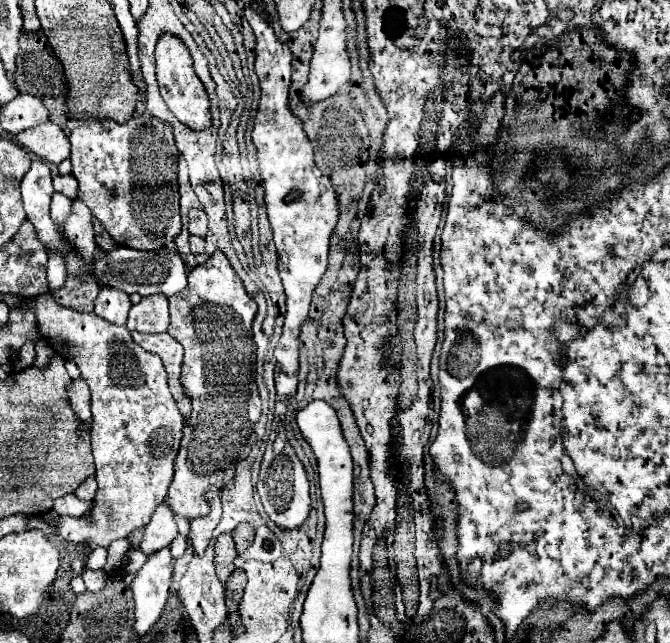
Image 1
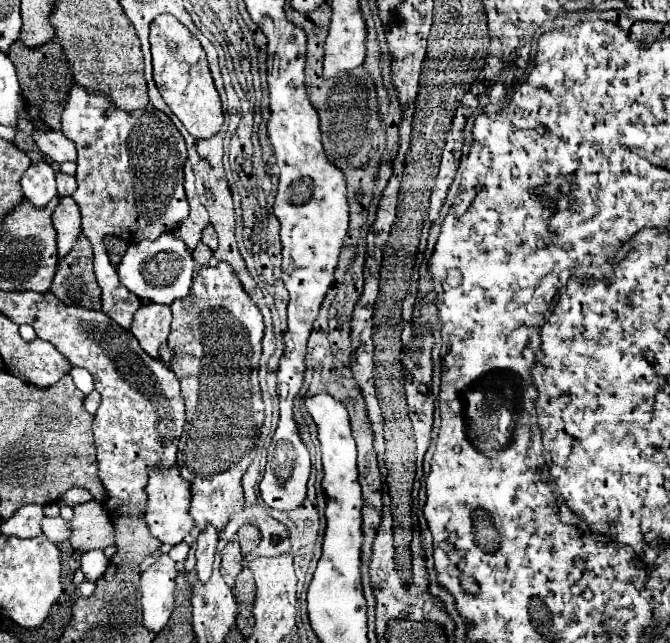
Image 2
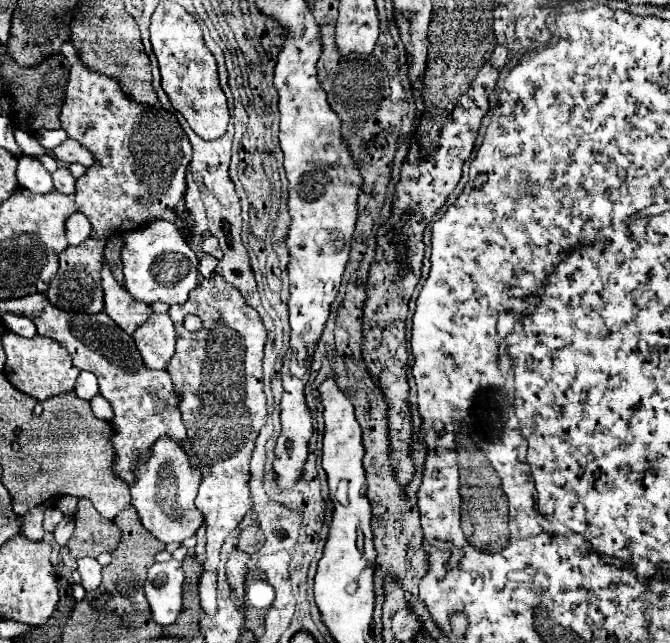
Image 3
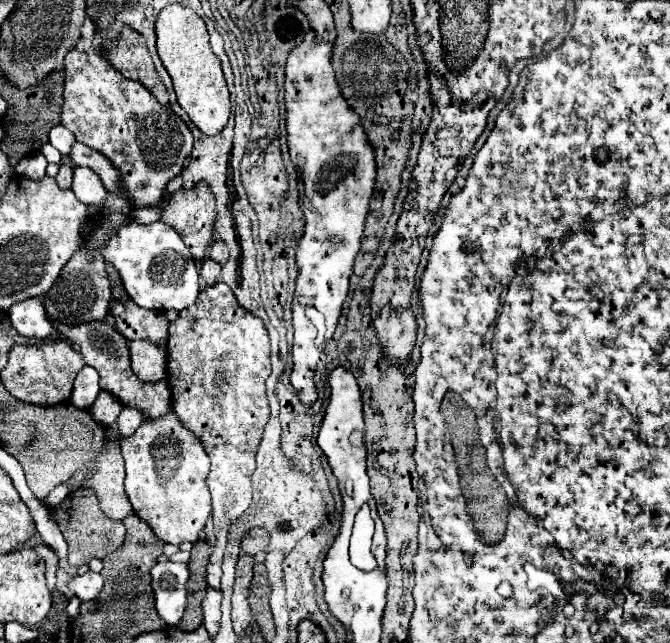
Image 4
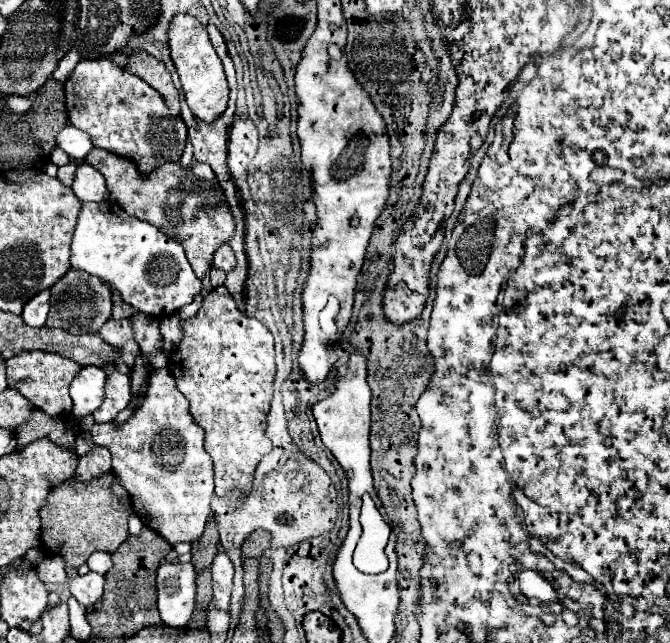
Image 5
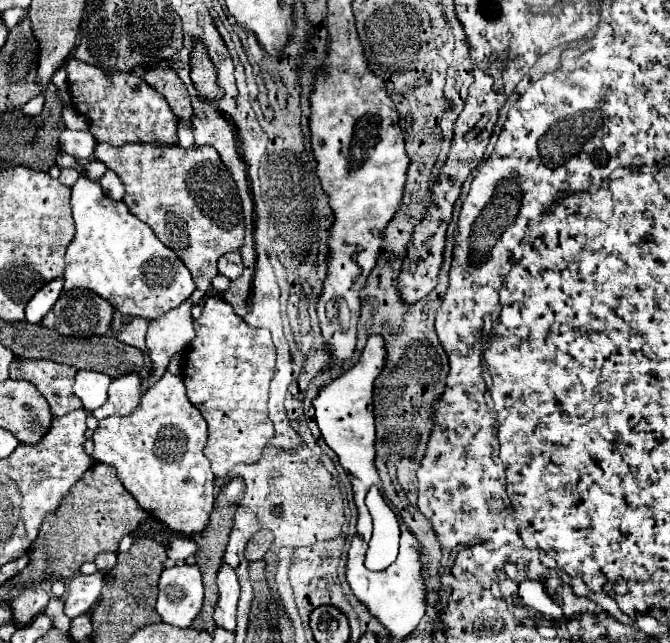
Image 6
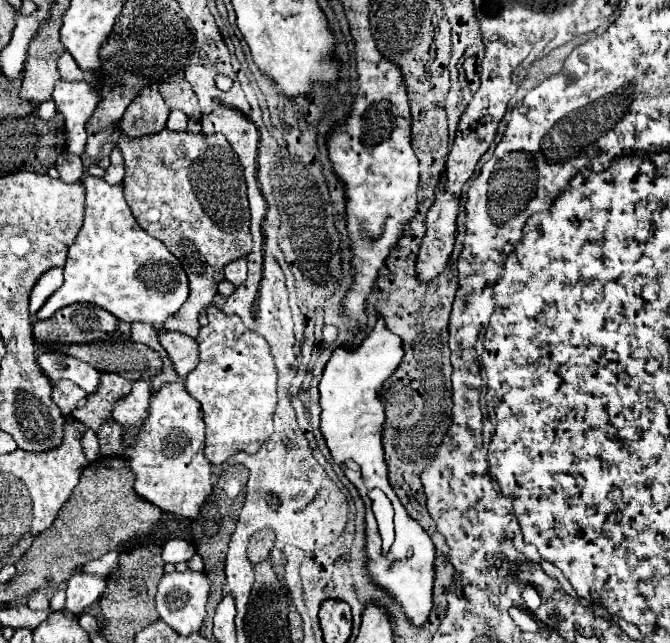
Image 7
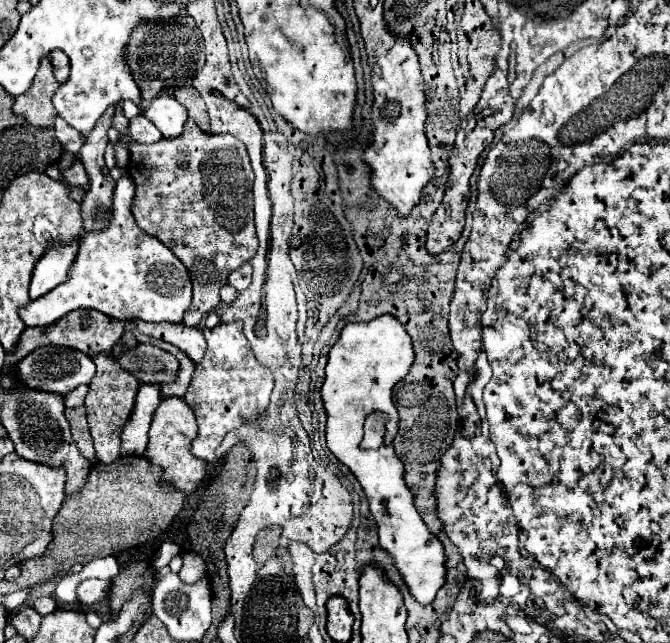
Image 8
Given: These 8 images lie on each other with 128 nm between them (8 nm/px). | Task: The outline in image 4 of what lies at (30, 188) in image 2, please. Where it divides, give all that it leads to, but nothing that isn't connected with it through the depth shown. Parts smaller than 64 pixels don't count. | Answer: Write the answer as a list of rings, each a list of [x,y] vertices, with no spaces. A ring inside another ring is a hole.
[[[32,154],[32,156],[22,158],[16,164],[16,174],[32,178],[32,180],[42,180],[46,176],[46,166],[48,166],[48,162],[42,154]]]

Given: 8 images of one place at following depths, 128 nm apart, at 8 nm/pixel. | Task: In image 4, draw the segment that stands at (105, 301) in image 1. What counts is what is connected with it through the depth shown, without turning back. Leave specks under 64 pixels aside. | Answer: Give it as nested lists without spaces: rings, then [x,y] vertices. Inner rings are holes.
[[[72,50],[68,52],[64,66],[66,66],[66,86],[64,86],[62,126],[66,126],[76,136],[78,142],[108,156],[112,166],[120,172],[122,180],[120,186],[124,188],[124,196],[132,200],[136,208],[158,206],[166,184],[182,172],[184,160],[192,152],[194,140],[190,128],[182,124],[182,120],[172,112],[170,106],[166,108],[156,104],[156,98],[140,82],[124,78],[98,52]],[[132,300],[110,304],[110,314],[116,322],[116,328],[128,338],[150,338],[150,340],[164,340],[168,336],[168,320],[162,312],[152,312],[148,308],[140,308]]]

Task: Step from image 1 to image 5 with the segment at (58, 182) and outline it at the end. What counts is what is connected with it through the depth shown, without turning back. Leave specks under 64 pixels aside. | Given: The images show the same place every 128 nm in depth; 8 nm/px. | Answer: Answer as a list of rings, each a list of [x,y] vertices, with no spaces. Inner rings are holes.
[[[68,162],[68,164],[64,164],[64,166],[58,168],[58,180],[60,180],[64,186],[72,186],[74,172],[76,172],[76,164],[74,164],[74,162]]]

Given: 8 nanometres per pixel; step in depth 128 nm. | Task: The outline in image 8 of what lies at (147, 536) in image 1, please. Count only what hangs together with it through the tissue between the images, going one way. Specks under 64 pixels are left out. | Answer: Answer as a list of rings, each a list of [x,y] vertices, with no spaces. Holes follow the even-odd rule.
[[[172,396],[172,398],[162,398],[160,406],[156,408],[150,424],[150,434],[148,434],[148,446],[144,452],[144,458],[152,462],[154,466],[158,464],[164,470],[164,484],[172,484],[174,492],[192,494],[206,478],[203,461],[196,456],[192,456],[192,440],[198,434],[198,424],[192,408],[184,398]]]

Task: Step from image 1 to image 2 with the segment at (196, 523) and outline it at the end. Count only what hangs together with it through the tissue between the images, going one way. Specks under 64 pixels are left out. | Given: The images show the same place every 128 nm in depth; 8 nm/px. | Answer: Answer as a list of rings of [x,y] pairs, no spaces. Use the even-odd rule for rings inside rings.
[[[206,526],[196,540],[196,574],[200,580],[208,580],[212,574],[214,552],[218,546],[218,530],[214,526]]]

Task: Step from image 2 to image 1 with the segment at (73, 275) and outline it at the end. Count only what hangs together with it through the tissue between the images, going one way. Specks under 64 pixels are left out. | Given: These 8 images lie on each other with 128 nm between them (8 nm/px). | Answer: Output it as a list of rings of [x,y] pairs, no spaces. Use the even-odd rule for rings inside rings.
[[[78,198],[72,200],[70,216],[64,222],[64,234],[86,260],[94,260],[96,242],[94,242],[94,230],[92,230],[92,214]],[[66,278],[66,284],[54,292],[54,300],[64,306],[72,308],[76,312],[92,312],[94,310],[94,300],[98,296],[100,288],[96,286],[94,280],[76,280],[76,278]]]

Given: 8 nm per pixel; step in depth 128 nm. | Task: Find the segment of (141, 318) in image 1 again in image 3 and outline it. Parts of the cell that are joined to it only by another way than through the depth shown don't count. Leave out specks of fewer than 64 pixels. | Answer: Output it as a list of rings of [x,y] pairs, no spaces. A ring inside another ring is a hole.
[[[152,314],[144,324],[136,328],[132,334],[140,354],[144,356],[144,364],[152,370],[164,370],[174,352],[174,322],[168,314]]]

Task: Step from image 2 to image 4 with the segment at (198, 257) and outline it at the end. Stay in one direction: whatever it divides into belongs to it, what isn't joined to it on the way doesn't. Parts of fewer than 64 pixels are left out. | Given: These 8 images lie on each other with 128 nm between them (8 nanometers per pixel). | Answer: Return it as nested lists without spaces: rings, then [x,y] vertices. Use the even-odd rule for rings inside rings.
[[[206,256],[206,258],[202,260],[200,274],[202,274],[202,278],[206,280],[206,284],[212,286],[212,284],[216,284],[216,282],[220,280],[220,264],[214,262],[214,260],[210,260],[210,258]]]

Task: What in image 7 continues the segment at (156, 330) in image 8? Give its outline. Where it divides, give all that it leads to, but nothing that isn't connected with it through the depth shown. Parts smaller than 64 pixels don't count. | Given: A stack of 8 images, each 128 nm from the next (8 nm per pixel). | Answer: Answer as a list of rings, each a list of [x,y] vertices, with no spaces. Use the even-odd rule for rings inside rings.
[[[158,332],[158,340],[172,360],[174,372],[186,378],[196,368],[196,340],[180,336],[180,332]]]

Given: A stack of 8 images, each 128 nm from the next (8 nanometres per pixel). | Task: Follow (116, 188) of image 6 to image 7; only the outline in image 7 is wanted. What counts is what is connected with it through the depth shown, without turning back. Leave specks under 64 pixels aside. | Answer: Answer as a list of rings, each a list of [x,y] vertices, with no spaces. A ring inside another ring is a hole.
[[[116,150],[110,152],[110,166],[106,168],[106,174],[104,174],[104,180],[108,184],[122,184],[122,178],[124,178],[124,160],[120,160],[120,154]]]

